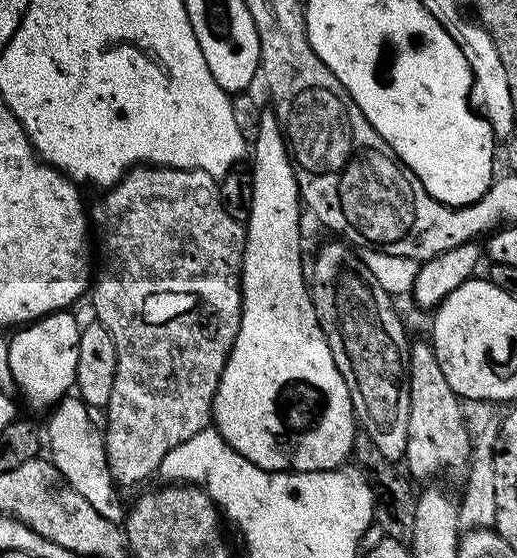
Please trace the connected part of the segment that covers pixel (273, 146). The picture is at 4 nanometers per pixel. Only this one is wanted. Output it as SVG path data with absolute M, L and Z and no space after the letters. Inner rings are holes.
M264 109L264 110L261 110L261 112L260 112L260 124L259 124L259 125L258 125L258 137L257 137L257 141L256 141L256 143L254 143L254 144L251 144L251 147L250 147L250 159L251 159L251 155L252 155L252 169L251 169L251 168L250 168L250 176L251 176L251 186L252 186L252 200L251 200L251 203L249 203L249 205L248 205L248 207L249 207L249 217L248 217L248 220L247 220L247 222L246 222L246 230L245 230L245 232L244 232L244 252L243 252L243 253L242 253L242 265L241 265L241 266L240 266L240 292L241 292L241 293L242 293L242 309L241 309L241 310L240 310L240 324L239 324L239 325L238 325L238 335L237 335L237 336L236 336L236 337L234 337L234 345L233 345L233 346L232 346L232 348L231 348L231 349L230 349L230 353L229 353L229 354L228 354L228 360L227 360L227 361L226 361L226 365L225 365L225 366L224 366L224 368L223 368L223 369L222 369L222 377L221 377L221 378L220 378L220 380L219 380L219 381L218 381L218 389L217 389L217 390L216 390L216 396L215 396L215 397L214 397L214 401L213 401L213 402L212 402L212 423L213 423L213 424L214 424L214 429L215 429L215 430L216 430L216 432L217 432L217 433L218 433L218 434L219 434L219 435L221 435L221 436L222 436L222 438L223 438L223 439L225 439L225 441L227 441L227 442L228 442L228 444L229 444L229 445L231 445L231 446L232 446L232 447L233 447L233 449L234 449L234 450L235 450L235 451L237 451L237 452L238 452L238 453L242 453L242 457L246 457L246 458L247 458L247 459L249 459L249 461L251 461L251 462L252 462L252 463L253 463L253 464L254 464L254 465L258 465L258 466L259 466L259 467L260 467L260 468L261 468L261 469L262 469L262 470L263 470L263 471L270 471L270 472L273 472L273 473L295 473L295 472L298 472L298 471L334 471L334 470L336 470L336 468L338 468L338 467L342 467L342 466L345 466L345 464L347 464L347 463L348 463L348 462L349 462L349 460L351 460L351 459L352 459L352 458L353 458L353 455L354 455L354 452L353 452L353 449L352 449L352 446L353 446L353 445L354 445L354 441L355 441L355 440L356 440L356 433L357 433L357 430L358 430L358 424L357 424L357 421L356 421L356 414L355 414L355 413L354 413L354 409L353 409L353 408L352 408L352 402L351 402L351 401L350 401L350 389L346 389L346 381L342 381L342 373L338 373L338 365L334 365L334 357L333 357L333 356L332 356L332 354L331 354L331 353L330 353L330 345L329 345L329 344L328 344L328 342L327 342L327 341L326 341L326 337L325 337L325 336L324 336L324 330L323 330L323 329L321 329L321 328L320 328L320 322L319 322L319 321L318 321L318 317L317 317L317 316L316 316L316 310L315 310L315 309L314 309L314 305L313 305L313 304L312 304L312 292L311 292L311 290L309 290L309 288L308 288L308 287L307 287L307 286L305 286L305 283L306 283L306 267L305 267L305 264L304 264L304 267L303 267L303 265L302 265L302 264L300 264L300 211L301 211L301 212L302 212L302 183L301 183L301 180L300 180L300 179L299 179L299 178L298 178L298 171L297 171L297 168L296 168L296 167L295 167L295 166L294 166L294 159L293 159L293 156L292 156L292 155L291 155L291 154L290 154L290 143L289 143L289 140L288 140L288 139L287 139L287 138L286 138L286 135L285 135L285 132L284 132L284 131L283 131L283 130L282 130L282 128L281 128L281 125L280 125L280 121L279 121L279 119L277 119L277 118L276 118L276 114L274 114L274 112L272 112L272 111L271 111L271 109ZM284 287L300 287L300 288L298 288L298 289L297 289L297 291L296 291L296 292L294 292L294 293L293 293L293 295L291 295L291 293L290 293L290 292L288 292L288 291L284 291Z

